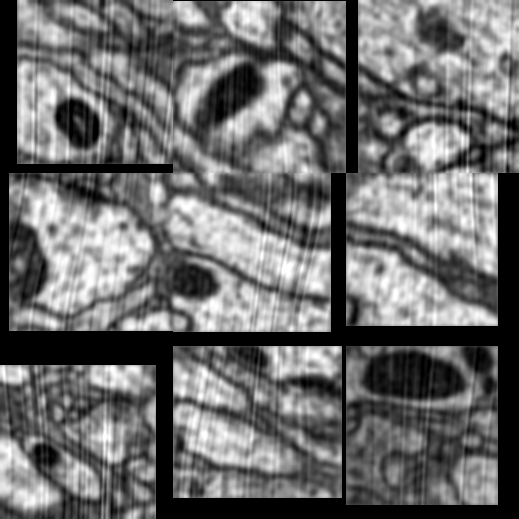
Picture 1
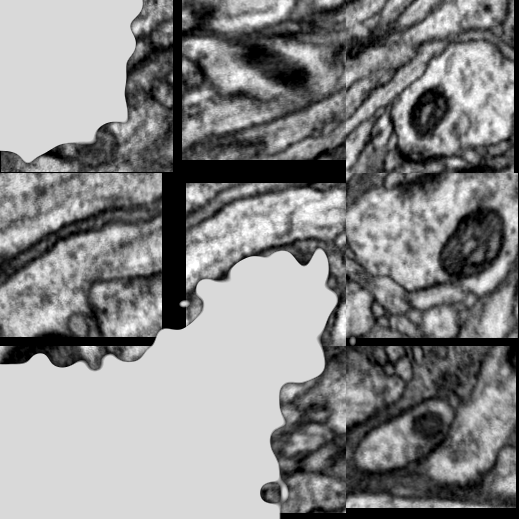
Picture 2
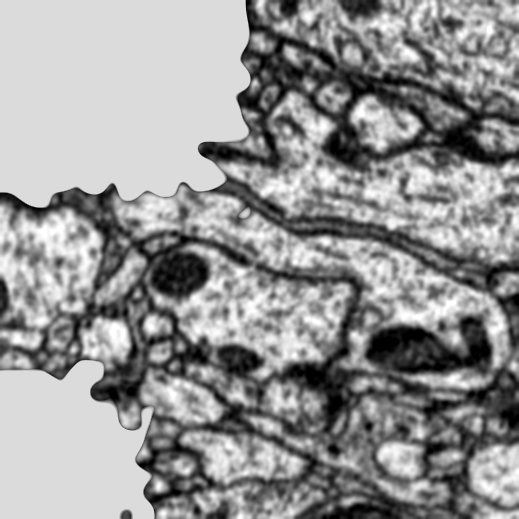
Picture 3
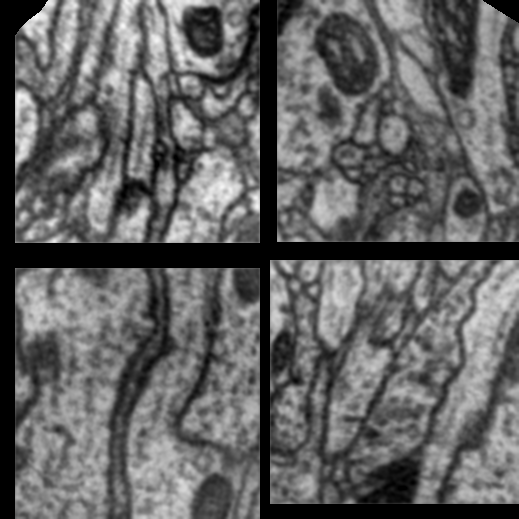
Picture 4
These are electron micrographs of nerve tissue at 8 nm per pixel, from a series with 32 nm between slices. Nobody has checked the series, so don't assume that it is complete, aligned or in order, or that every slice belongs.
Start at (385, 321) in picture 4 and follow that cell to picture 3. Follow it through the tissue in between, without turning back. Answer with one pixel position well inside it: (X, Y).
(176, 463)

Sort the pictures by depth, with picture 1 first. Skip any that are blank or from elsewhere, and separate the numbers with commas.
1, 2, 3, 4

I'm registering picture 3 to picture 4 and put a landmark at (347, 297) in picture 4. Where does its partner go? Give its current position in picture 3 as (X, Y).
(169, 405)

